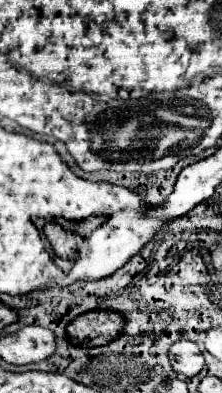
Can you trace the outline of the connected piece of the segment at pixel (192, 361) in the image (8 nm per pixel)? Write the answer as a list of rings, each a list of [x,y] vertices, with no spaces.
[[[177,341],[169,349],[169,361],[171,361],[171,367],[177,373],[183,373],[185,377],[195,377],[205,367],[203,353],[193,341]]]

